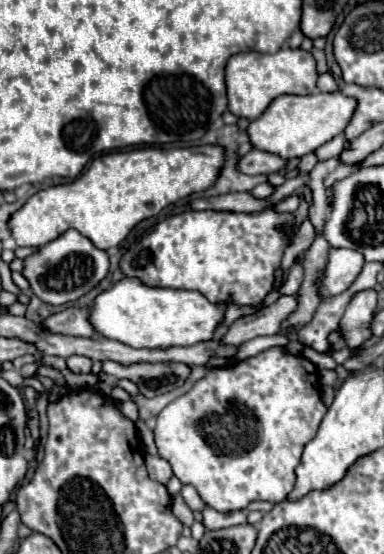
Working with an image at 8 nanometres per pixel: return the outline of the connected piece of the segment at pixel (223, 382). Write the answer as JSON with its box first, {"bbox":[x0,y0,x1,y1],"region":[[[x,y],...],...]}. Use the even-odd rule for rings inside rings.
{"bbox":[154,346,326,512],"region":[[[276,346],[236,366],[210,370],[158,414],[154,436],[160,456],[170,462],[182,484],[192,484],[214,510],[232,512],[244,510],[254,500],[282,502],[294,490],[294,470],[304,444],[318,432],[326,410],[320,400],[318,368],[308,358],[292,356]],[[242,408],[250,416],[232,412]],[[228,412],[234,418],[226,422],[226,444],[208,440],[206,428],[212,422],[206,418]]]}

